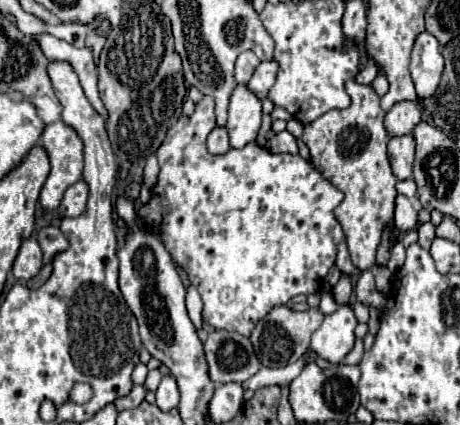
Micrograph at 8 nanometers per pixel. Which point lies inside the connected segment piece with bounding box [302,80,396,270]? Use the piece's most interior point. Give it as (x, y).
(348, 146)

